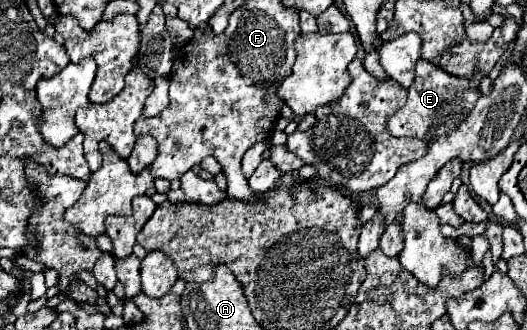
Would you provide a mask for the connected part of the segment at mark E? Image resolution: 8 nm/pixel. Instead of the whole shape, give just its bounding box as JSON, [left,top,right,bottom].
[386,59,478,139]

